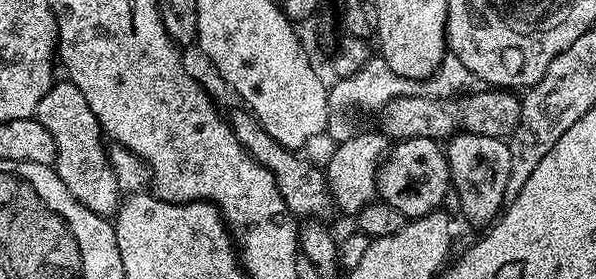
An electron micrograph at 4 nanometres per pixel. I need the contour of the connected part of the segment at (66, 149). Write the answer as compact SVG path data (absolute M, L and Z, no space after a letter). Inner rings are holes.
M68 79L54 80L47 95L39 99L35 120L43 123L47 131L51 131L51 139L55 139L55 168L59 179L67 183L67 191L71 191L71 195L75 195L83 207L95 211L100 217L112 218L117 212L123 191L118 188L113 169L109 166L103 130L97 122L95 111L91 111L91 103L87 103L83 96L83 91L79 91L79 87L75 87L75 83Z

